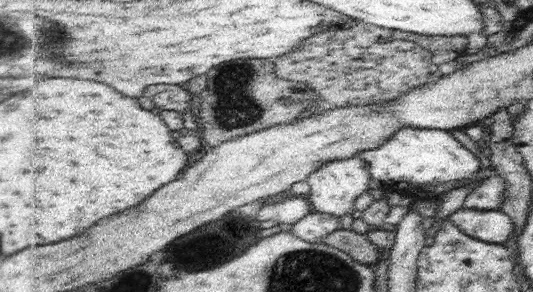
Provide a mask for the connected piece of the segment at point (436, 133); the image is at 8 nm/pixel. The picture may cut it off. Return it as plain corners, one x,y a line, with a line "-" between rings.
408,125
401,128
394,136
390,137
380,148
376,150
368,150
364,152
363,157
371,166
373,178
381,181
386,187
390,186
393,190
403,192
403,190
418,190
418,187
424,188
428,184
446,184
446,182
454,182
454,180
468,180
469,178
481,177
478,172
480,168
480,159
472,153
470,148
466,148
452,131
439,128
418,128

